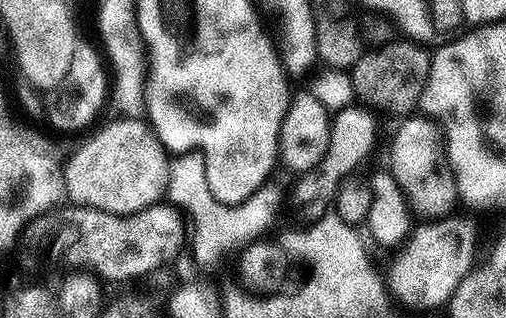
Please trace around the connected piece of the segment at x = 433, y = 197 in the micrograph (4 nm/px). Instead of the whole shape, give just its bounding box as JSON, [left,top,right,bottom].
[388,115,459,219]

